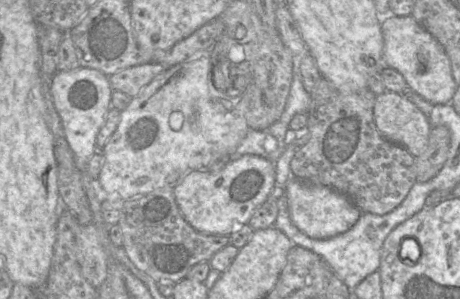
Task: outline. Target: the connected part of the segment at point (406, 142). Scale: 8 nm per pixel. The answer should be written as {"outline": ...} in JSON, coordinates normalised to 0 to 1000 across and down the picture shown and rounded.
{"outline":[[[874,314],[820,318],[811,388],[817,428],[841,468],[876,488],[902,528],[924,502],[939,428],[924,385]]]}

